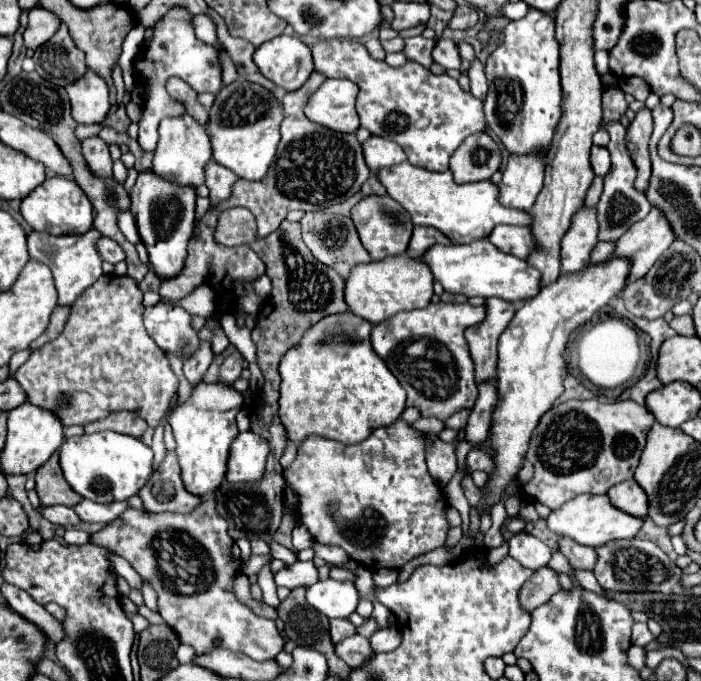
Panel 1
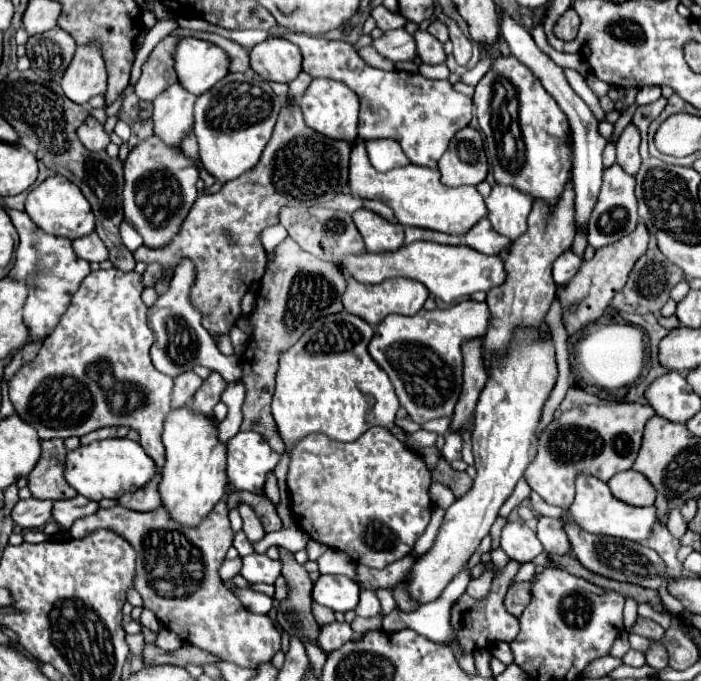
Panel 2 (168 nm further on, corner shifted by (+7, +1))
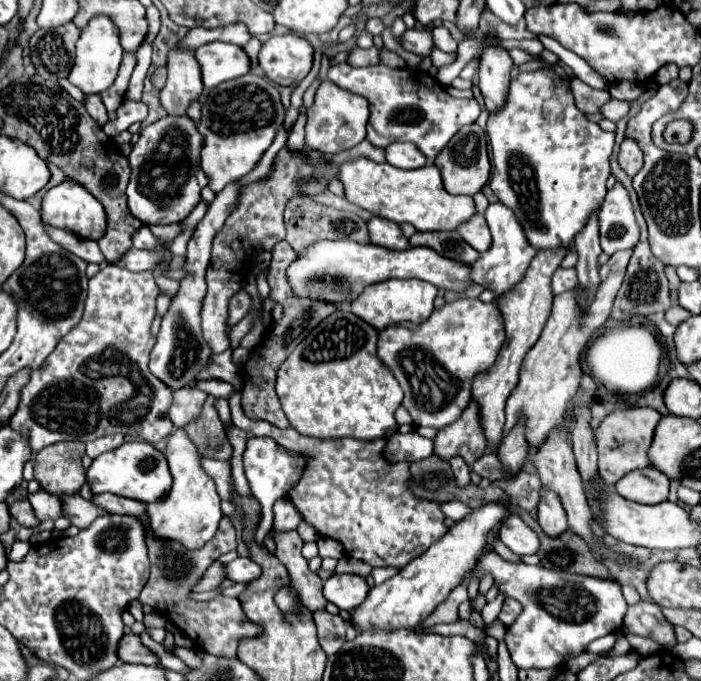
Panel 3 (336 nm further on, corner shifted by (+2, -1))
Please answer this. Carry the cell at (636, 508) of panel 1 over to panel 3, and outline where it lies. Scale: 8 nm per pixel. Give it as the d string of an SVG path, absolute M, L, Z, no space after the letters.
M653 465L627 473L617 485L617 493L629 501L655 505L669 495L669 477L655 469Z

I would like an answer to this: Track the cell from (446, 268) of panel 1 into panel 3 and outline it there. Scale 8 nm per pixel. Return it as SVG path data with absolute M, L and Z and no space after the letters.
M313 241L289 267L287 283L295 297L307 297L331 305L353 303L363 287L381 283L387 279L421 279L447 291L463 291L469 281L469 265L457 265L457 261L445 261L439 253L425 247L409 247L405 251L391 251L377 245L363 245L357 241Z

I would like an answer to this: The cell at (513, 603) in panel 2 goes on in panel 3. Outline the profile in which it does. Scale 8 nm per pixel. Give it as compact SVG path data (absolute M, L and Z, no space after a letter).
M505 599L503 609L501 609L501 613L499 613L499 621L501 621L505 627L509 627L509 625L517 619L519 613L521 613L521 603L519 603L519 601L511 601L511 599Z

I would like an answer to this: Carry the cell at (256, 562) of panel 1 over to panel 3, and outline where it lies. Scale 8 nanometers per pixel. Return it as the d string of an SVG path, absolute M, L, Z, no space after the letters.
M215 561L215 563L203 573L201 581L195 583L193 591L211 591L211 589L215 589L215 587L225 579L225 573L221 573L221 565L223 565L223 563L217 563L217 561Z

